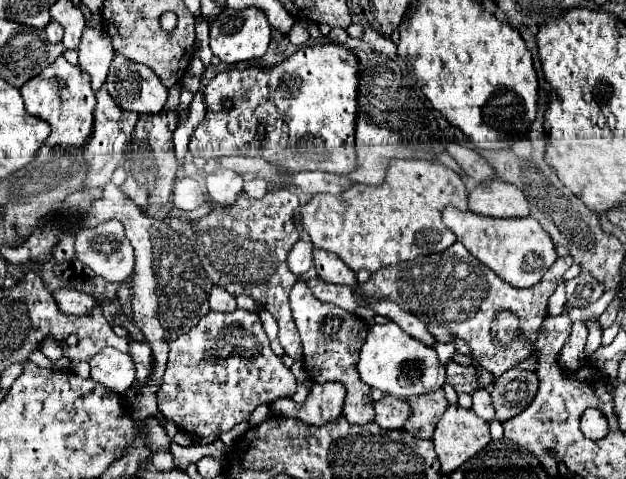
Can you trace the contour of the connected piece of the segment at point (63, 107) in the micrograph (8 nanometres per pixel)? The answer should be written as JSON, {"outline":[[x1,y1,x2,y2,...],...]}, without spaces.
{"outline":[[62,55,50,67,42,69,40,75,24,83,20,87,20,93,24,97,26,109,32,115,38,115,40,119,44,119,52,127,52,133,46,137,44,145,48,147,82,145,92,133,92,113,96,107,96,97,90,87,90,77,82,73,78,65,68,63]]}

